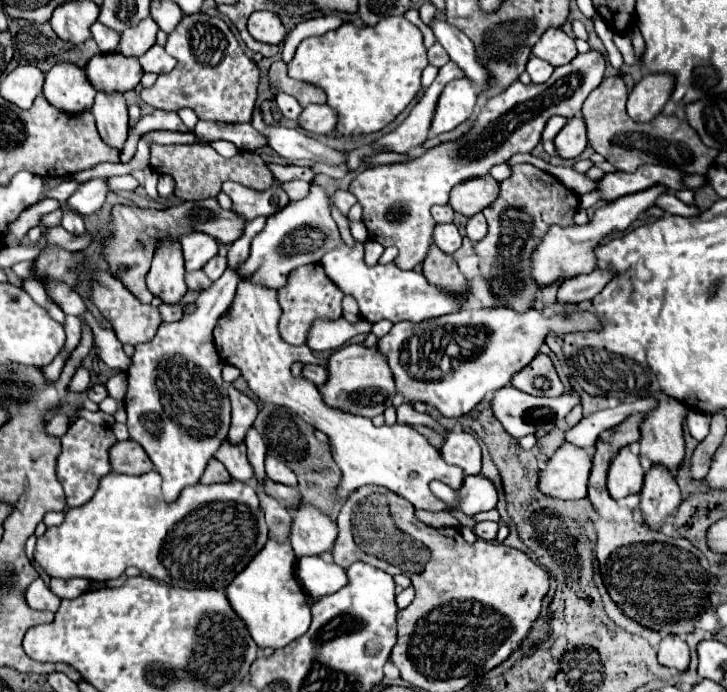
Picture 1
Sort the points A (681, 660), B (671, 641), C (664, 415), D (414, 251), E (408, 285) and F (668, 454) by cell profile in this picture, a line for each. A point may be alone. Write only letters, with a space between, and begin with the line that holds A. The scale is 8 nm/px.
A B
C F
D
E

